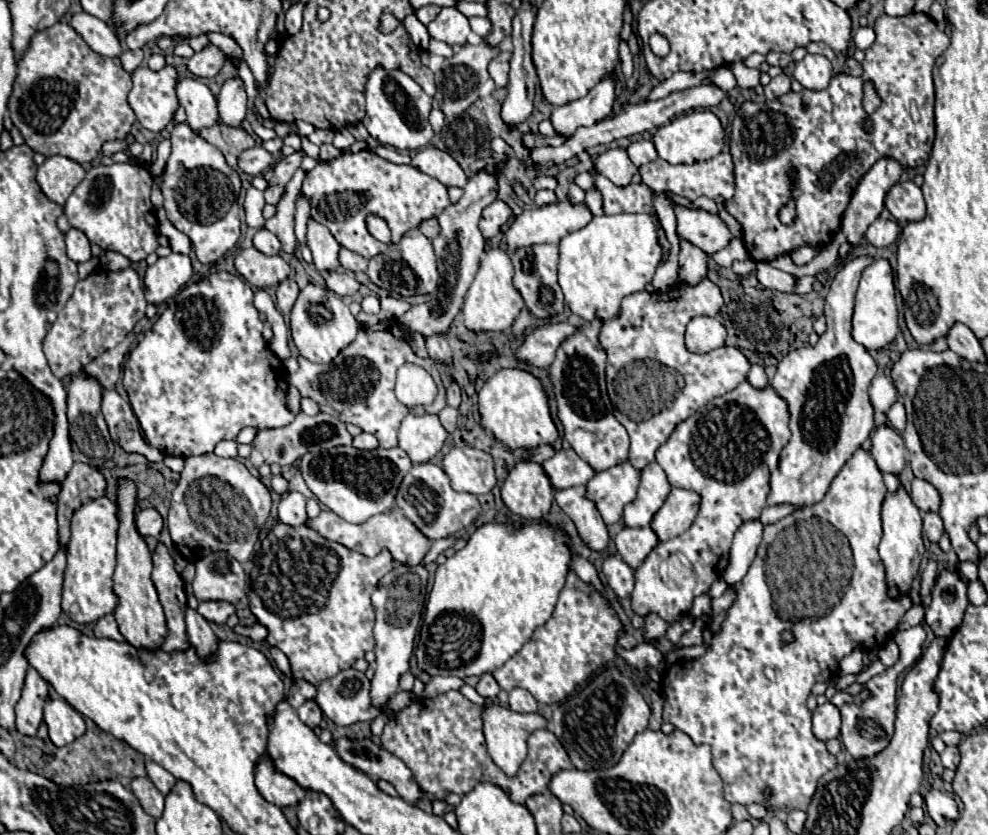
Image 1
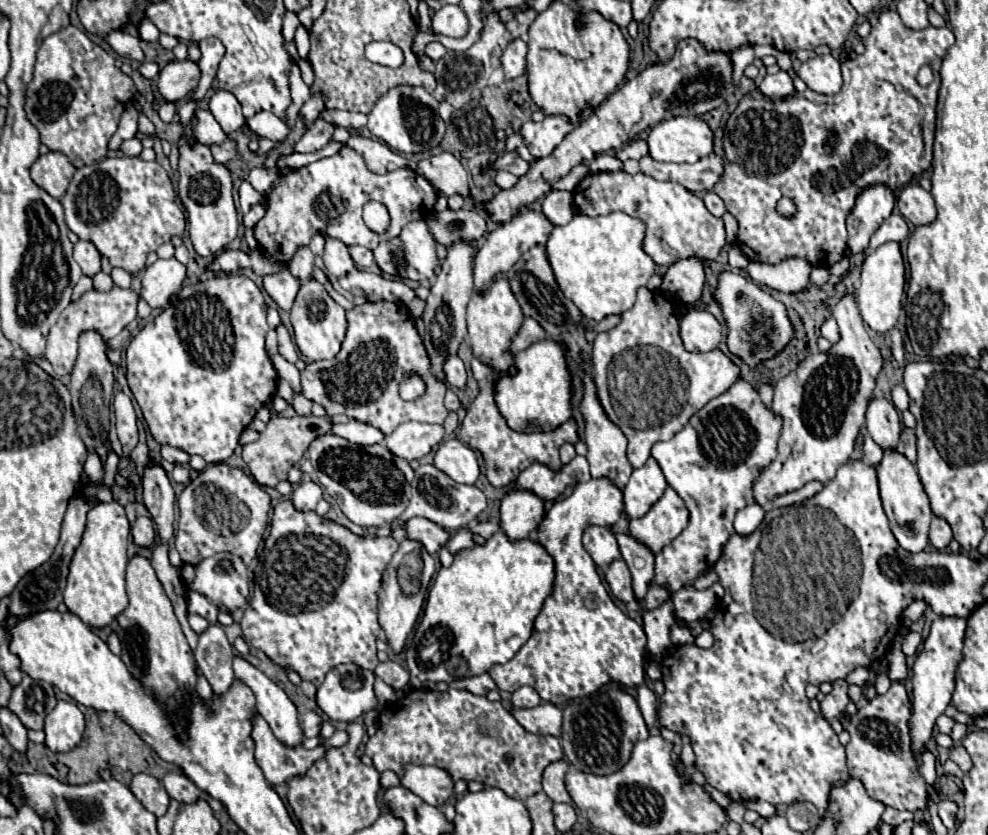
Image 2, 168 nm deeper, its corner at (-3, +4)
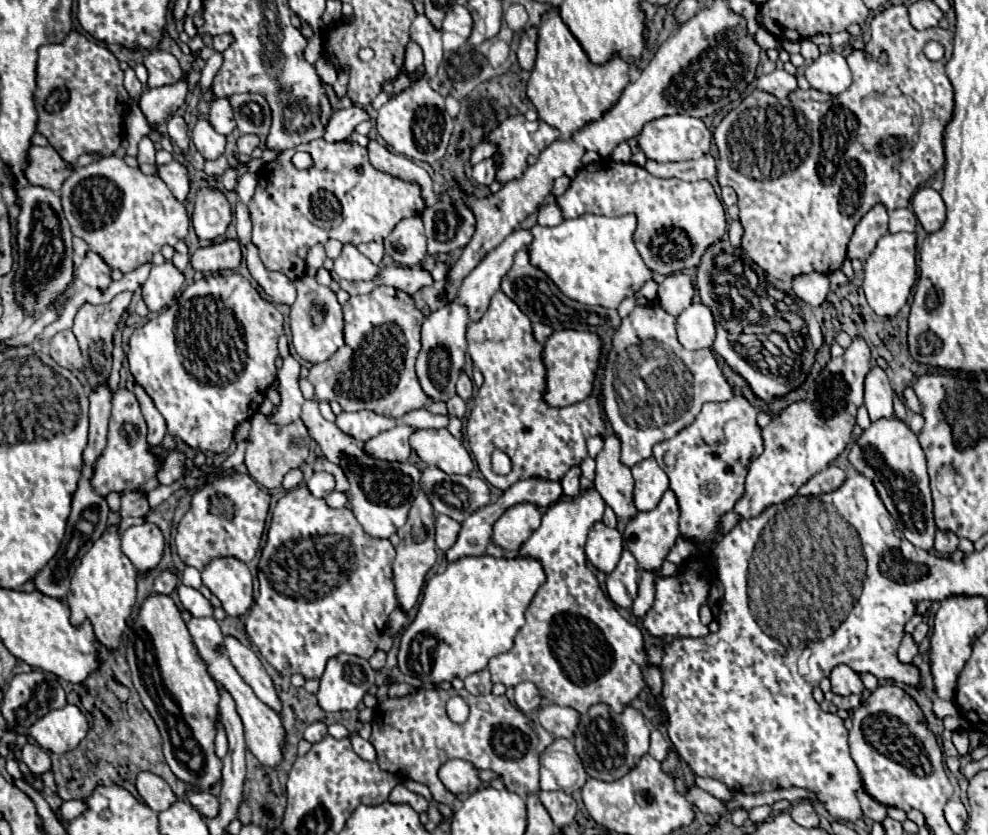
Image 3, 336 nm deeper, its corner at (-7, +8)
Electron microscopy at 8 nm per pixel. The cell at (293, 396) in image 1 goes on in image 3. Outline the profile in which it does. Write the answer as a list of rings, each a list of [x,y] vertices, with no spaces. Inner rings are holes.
[[[354,411],[354,413],[340,413],[336,417],[336,425],[358,443],[366,443],[368,439],[376,437],[378,433],[392,429],[398,425],[398,419],[390,419],[378,415],[374,411]]]

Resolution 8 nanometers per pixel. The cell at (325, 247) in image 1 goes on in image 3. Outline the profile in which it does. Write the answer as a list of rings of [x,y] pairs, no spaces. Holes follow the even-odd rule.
[[[344,245],[340,257],[334,261],[334,271],[340,279],[372,281],[380,273],[380,267],[364,257],[354,245]]]

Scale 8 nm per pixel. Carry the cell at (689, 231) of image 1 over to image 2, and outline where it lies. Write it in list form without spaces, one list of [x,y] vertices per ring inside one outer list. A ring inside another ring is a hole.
[[[618,171],[618,173],[590,173],[574,189],[574,207],[576,207],[578,213],[590,215],[590,217],[606,215],[610,211],[622,211],[622,213],[628,213],[632,217],[642,219],[646,223],[644,249],[646,249],[646,253],[650,253],[650,257],[658,265],[672,265],[674,261],[684,259],[684,257],[692,257],[692,255],[700,257],[702,261],[704,259],[706,261],[708,259],[716,259],[720,255],[720,251],[726,247],[726,231],[724,231],[722,219],[710,215],[698,195],[690,193],[688,189],[684,189],[678,183],[656,181],[652,177],[646,177],[644,173],[638,173],[638,175],[628,175],[626,171]]]

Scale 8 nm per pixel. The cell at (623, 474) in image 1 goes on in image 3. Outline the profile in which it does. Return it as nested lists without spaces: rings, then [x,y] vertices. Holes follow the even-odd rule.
[[[588,489],[586,493],[580,493],[576,499],[562,499],[562,501],[558,501],[558,503],[554,503],[554,505],[548,507],[548,511],[542,515],[542,525],[540,525],[540,527],[530,535],[530,539],[520,547],[518,557],[530,557],[530,559],[538,559],[538,561],[542,563],[542,569],[544,569],[544,573],[546,573],[546,583],[542,583],[542,585],[538,587],[534,599],[530,601],[530,605],[528,605],[528,609],[526,609],[526,615],[524,615],[524,617],[526,617],[526,623],[524,623],[524,627],[518,631],[512,649],[490,659],[488,671],[490,671],[490,675],[492,675],[492,683],[504,683],[506,687],[516,687],[516,685],[522,683],[522,681],[530,681],[530,683],[534,683],[534,685],[538,687],[538,691],[540,691],[542,697],[546,697],[546,699],[552,701],[552,703],[572,707],[572,709],[576,709],[578,713],[586,713],[592,705],[598,705],[598,703],[608,705],[614,713],[622,713],[622,711],[640,695],[640,691],[644,689],[642,665],[648,663],[648,657],[646,657],[646,649],[644,649],[642,631],[640,631],[636,625],[630,625],[630,623],[618,613],[616,605],[602,593],[602,589],[600,589],[600,585],[598,585],[598,579],[596,579],[594,573],[586,567],[586,553],[582,551],[582,549],[584,549],[584,543],[586,543],[588,529],[590,529],[596,521],[602,521],[604,507],[606,507],[606,505],[604,505],[604,501],[602,501],[602,497],[600,497],[600,493],[598,493],[596,489]]]

